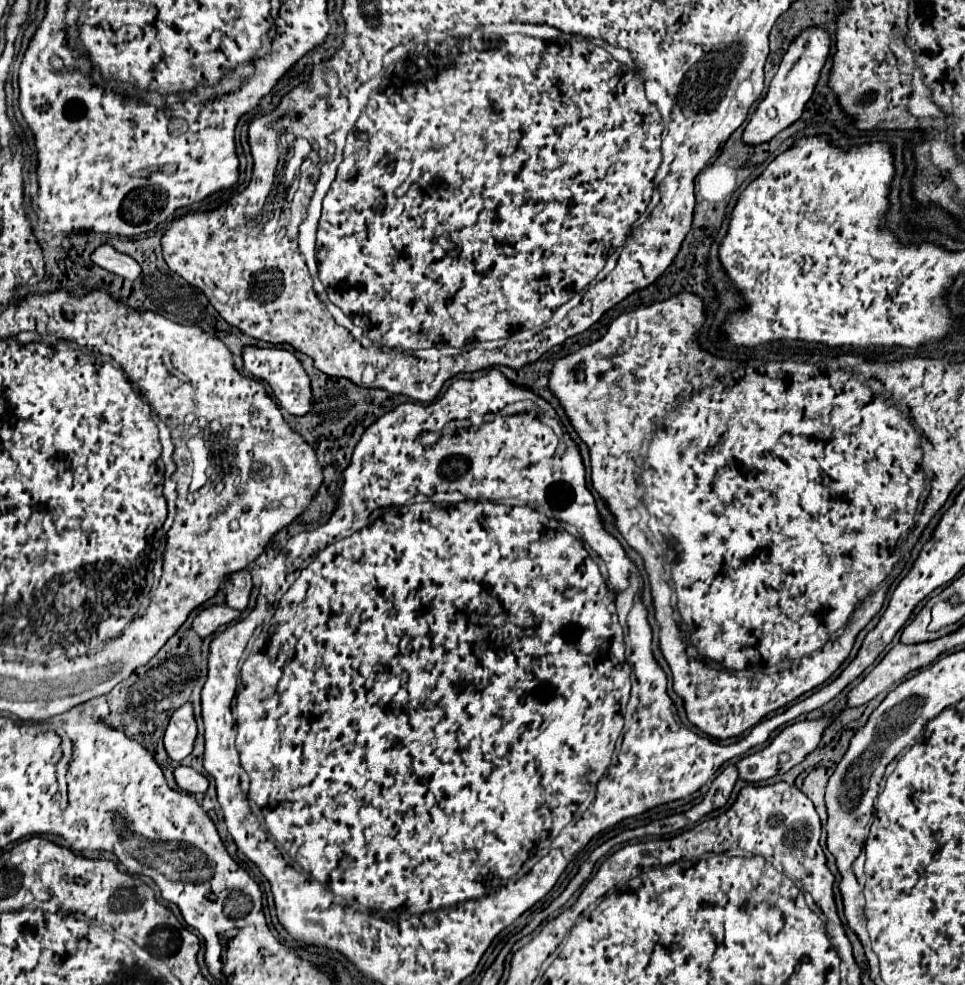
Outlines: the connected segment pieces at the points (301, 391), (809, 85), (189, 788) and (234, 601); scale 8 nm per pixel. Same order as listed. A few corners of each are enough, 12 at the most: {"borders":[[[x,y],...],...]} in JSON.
{"borders":[[[245,347],[245,369],[265,379],[291,415],[311,411],[311,381],[287,349]],[[819,27],[791,43],[743,131],[757,147],[793,125],[829,55]],[[177,767],[175,781],[187,793],[205,793],[209,781],[191,767]],[[247,569],[225,583],[229,607],[245,611],[253,589]]]}

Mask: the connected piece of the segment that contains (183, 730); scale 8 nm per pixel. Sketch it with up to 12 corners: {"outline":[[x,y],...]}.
{"outline":[[193,705],[171,715],[165,749],[179,763],[191,755],[197,723]]}

